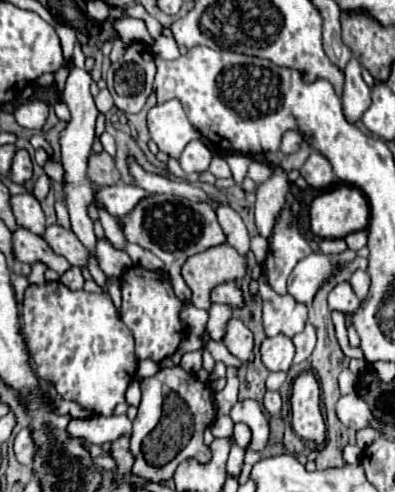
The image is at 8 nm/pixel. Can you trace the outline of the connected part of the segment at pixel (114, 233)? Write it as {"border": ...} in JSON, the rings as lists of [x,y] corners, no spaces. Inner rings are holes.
{"border":[[[99,209],[99,221],[101,221],[103,229],[105,229],[105,237],[107,237],[119,251],[125,251],[125,237],[123,237],[123,231],[117,227],[117,223],[113,221],[113,217],[111,217],[107,211]]]}

